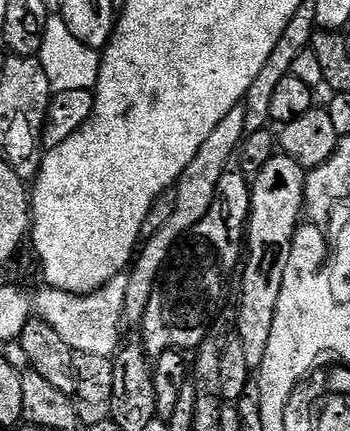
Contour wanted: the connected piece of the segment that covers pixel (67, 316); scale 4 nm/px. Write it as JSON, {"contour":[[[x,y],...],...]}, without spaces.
{"contour":[[[120,273],[107,286],[95,290],[93,294],[69,294],[63,290],[42,288],[38,294],[41,321],[54,326],[56,332],[64,336],[64,344],[68,344],[77,353],[110,358],[118,353],[123,341],[122,322],[126,318],[125,296],[128,282],[127,275]]]}

